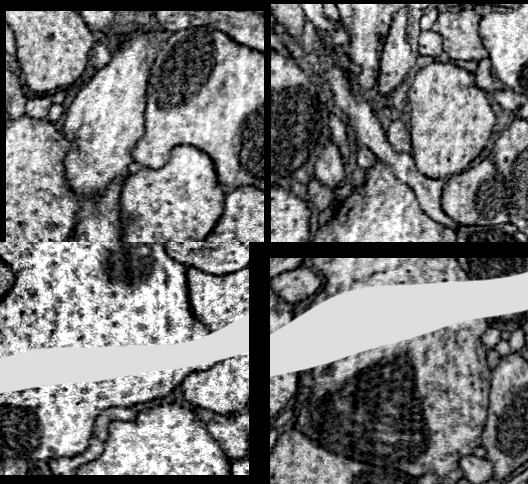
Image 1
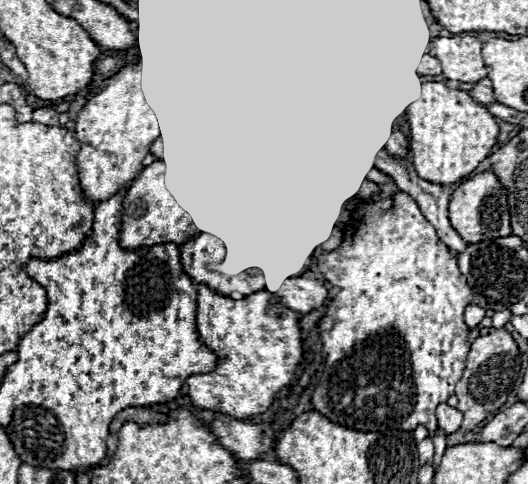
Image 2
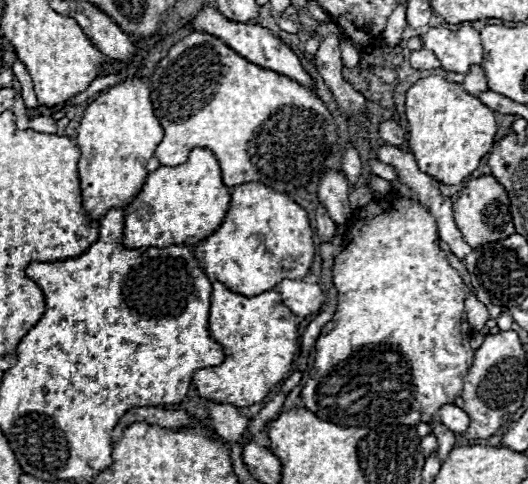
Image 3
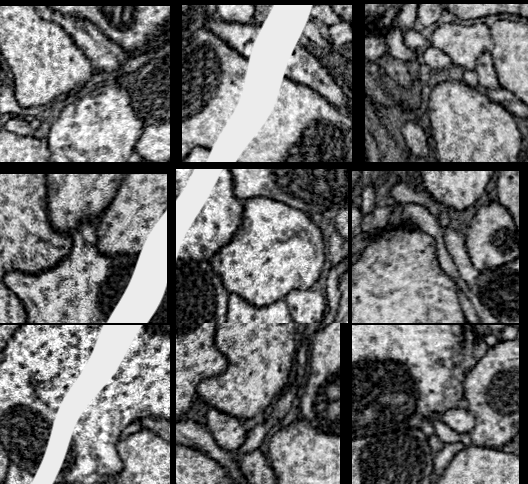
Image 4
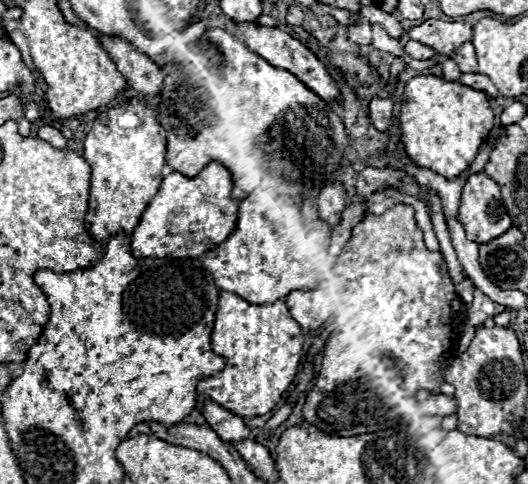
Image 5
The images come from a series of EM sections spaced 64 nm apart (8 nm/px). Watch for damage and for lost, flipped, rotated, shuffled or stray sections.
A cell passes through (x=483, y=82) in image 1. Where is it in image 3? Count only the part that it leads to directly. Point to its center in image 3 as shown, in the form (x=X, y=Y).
(x=476, y=82)

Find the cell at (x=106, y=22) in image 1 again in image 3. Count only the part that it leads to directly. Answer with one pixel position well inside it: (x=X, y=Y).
(x=102, y=33)

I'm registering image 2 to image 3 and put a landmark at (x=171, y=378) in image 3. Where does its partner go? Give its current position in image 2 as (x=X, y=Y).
(x=163, y=382)

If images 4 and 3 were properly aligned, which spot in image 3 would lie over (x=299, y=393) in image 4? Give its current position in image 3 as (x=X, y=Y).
(x=300, y=385)

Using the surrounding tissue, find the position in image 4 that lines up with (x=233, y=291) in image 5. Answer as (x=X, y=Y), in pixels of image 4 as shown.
(x=241, y=295)

